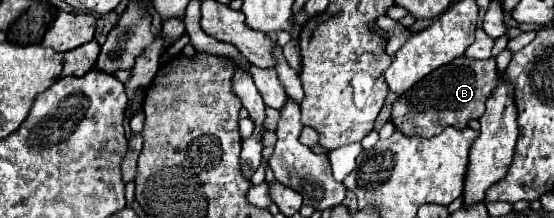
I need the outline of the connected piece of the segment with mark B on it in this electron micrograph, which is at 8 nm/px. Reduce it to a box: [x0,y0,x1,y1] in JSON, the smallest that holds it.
[393,56,497,136]

